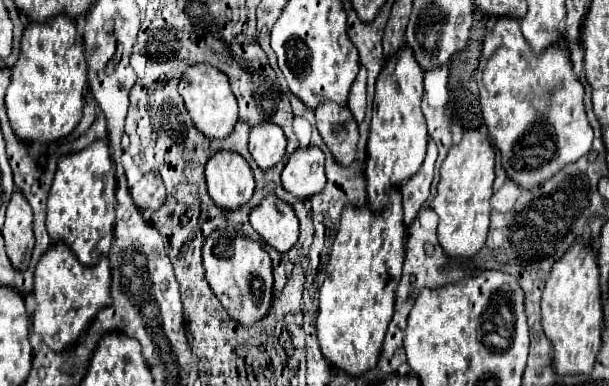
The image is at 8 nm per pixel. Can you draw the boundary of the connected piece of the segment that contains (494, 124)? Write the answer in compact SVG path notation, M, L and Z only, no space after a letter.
M498 18L494 28L484 38L480 70L480 104L484 124L488 126L494 146L502 154L502 166L510 180L522 188L534 188L558 174L566 164L576 162L592 146L592 126L584 110L584 86L572 70L568 50L550 46L542 56L532 54L530 46L520 34L516 18Z

